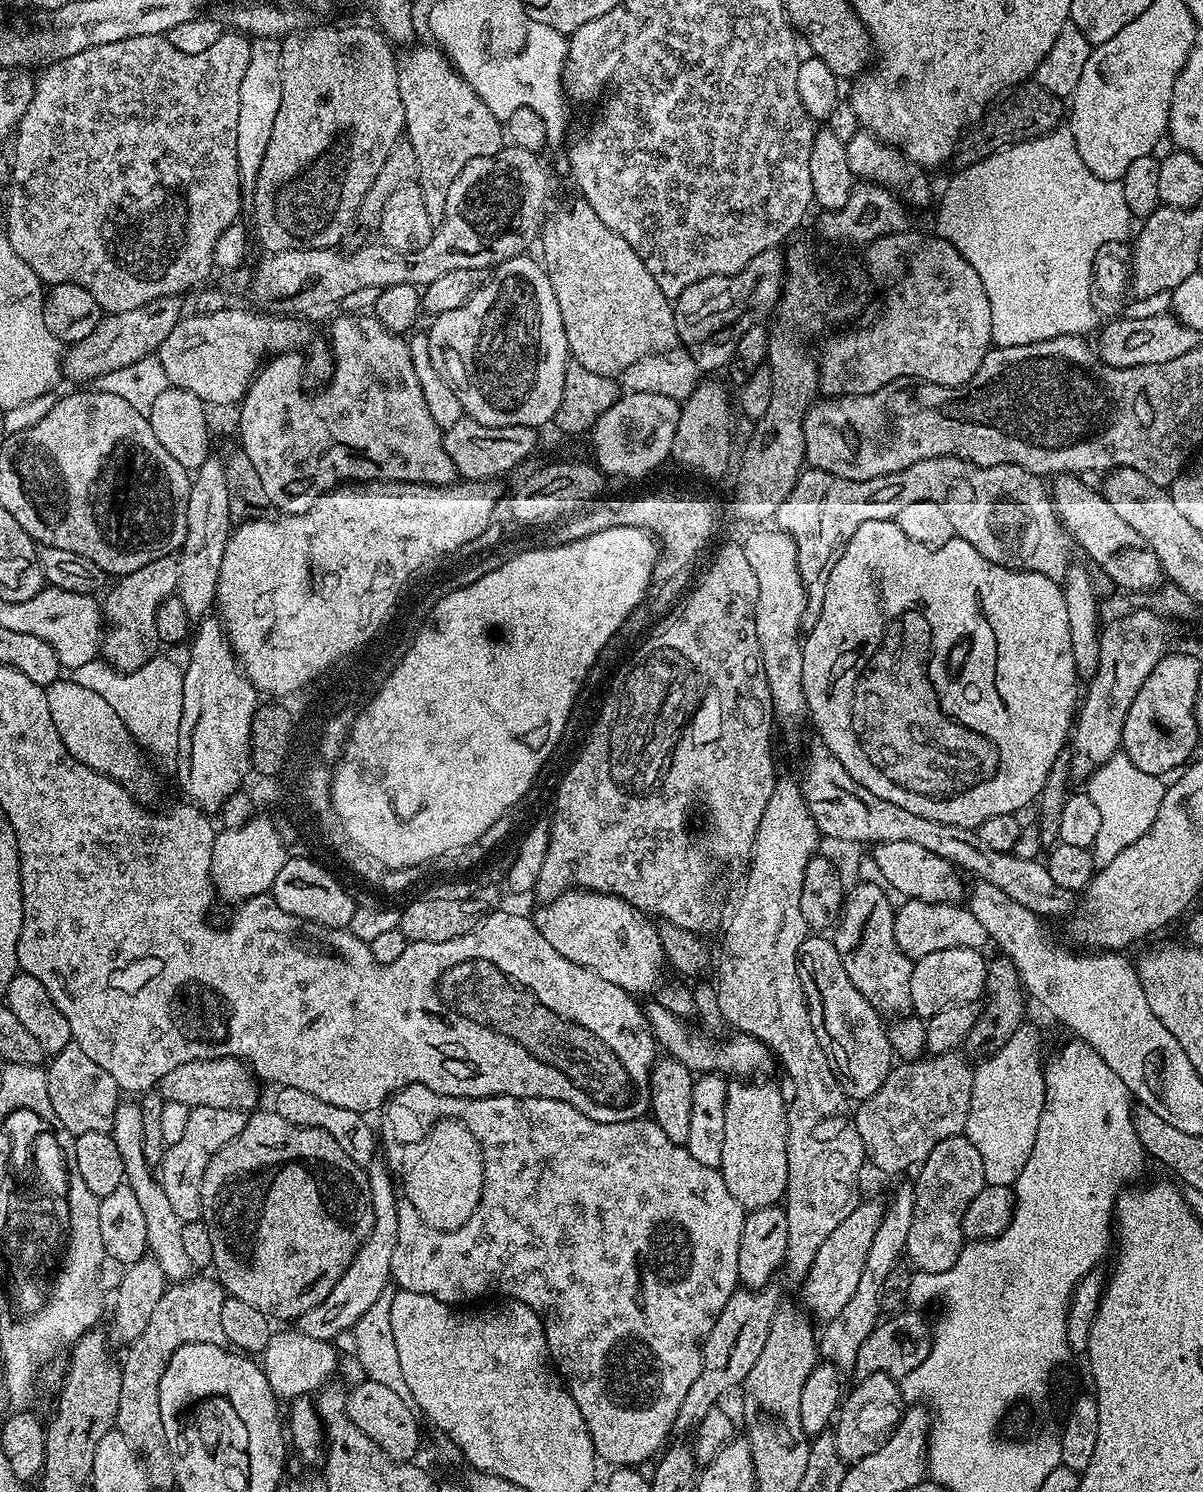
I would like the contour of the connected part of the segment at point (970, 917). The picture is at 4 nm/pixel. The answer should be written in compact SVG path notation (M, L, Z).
M925 900L903 901L901 908L895 909L894 942L906 955L919 958L926 954L934 954L934 950L950 950L951 948L983 949L989 943L985 928L978 923L978 918L960 902L935 904Z

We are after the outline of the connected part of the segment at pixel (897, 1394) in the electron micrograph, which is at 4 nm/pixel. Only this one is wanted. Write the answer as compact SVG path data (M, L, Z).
M875 1372L863 1377L859 1383L860 1385L849 1396L847 1393L843 1397L840 1411L834 1421L836 1445L840 1451L840 1459L845 1462L861 1460L866 1458L866 1454L873 1452L878 1447L878 1440L875 1440L875 1436L887 1437L899 1424L906 1407L899 1383L886 1373Z

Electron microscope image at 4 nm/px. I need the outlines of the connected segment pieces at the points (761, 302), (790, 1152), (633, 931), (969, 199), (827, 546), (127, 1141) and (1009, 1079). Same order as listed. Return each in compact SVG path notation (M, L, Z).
M771 248L750 261L741 272L729 276L707 276L694 286L686 286L680 296L675 297L676 329L688 348L694 362L705 373L715 368L723 369L738 346L738 338L750 330L750 326L761 323L768 311L780 303L786 275L786 256Z
M777 779L774 786L774 794L770 794L770 802L766 802L766 811L762 814L762 822L758 822L758 834L756 841L752 847L752 855L750 863L747 865L748 877L744 880L744 889L740 892L740 901L736 904L736 909L732 912L732 917L723 925L724 941L720 944L720 977L714 980L714 987L718 998L718 1010L723 1016L723 1023L733 1024L737 1033L745 1036L753 1036L755 1040L760 1040L770 1051L773 1057L784 1067L784 1072L788 1075L788 1080L792 1083L792 1092L796 1097L787 1101L788 1106L788 1141L786 1142L786 1154L788 1155L788 1190L782 1201L782 1207L786 1214L786 1254L784 1255L783 1271L788 1271L788 1276L796 1282L803 1281L808 1271L814 1266L815 1255L822 1246L822 1242L826 1242L826 1238L830 1238L831 1232L838 1227L838 1222L846 1222L849 1214L854 1214L854 1210L862 1203L862 1195L860 1196L860 1167L865 1167L866 1157L864 1155L864 1143L856 1129L856 1121L854 1119L854 1104L847 1094L842 1090L840 1085L840 1077L836 1075L835 1067L826 1054L826 1050L822 1046L822 1042L818 1042L818 1034L812 1025L810 1018L810 1010L808 1009L808 999L804 993L804 987L800 981L800 975L796 969L796 959L798 958L798 946L802 946L805 936L809 935L810 929L806 918L802 918L802 874L806 874L806 866L817 855L816 848L822 843L822 837L818 826L814 822L814 818L808 809L808 803L804 797L804 789L799 783L796 784L792 780Z
M569 890L557 900L541 903L539 906L541 908L534 915L536 929L542 934L542 938L546 938L546 942L550 942L550 946L554 946L554 950L558 950L558 954L562 954L562 958L570 958L570 962L633 994L651 993L661 983L660 971L665 971L666 959L662 950L662 938L658 938L656 924L648 913L620 896L587 890Z
M1061 126L1056 131L1027 140L1021 144L1009 144L1008 147L992 153L977 164L970 164L959 169L960 173L948 184L944 197L940 200L940 209L936 212L936 228L941 240L949 240L956 249L974 266L982 286L986 290L986 298L990 302L990 326L992 327L992 343L997 348L1006 346L1026 346L1030 342L1042 342L1059 336L1084 336L1092 327L1097 327L1098 315L1091 304L1091 282L1095 252L1100 244L1112 240L1123 241L1128 232L1130 213L1126 206L1126 194L1122 194L1119 180L1104 181L1096 177L1086 168L1079 157L1074 138L1067 127Z
M943 456L914 462L906 470L869 480L838 478L808 466L801 471L794 490L778 506L774 517L775 527L790 534L798 550L798 570L808 599L805 629L812 628L818 622L818 614L822 614L830 570L834 570L834 562L838 562L854 530L862 522L893 519L902 506L919 500L938 502L950 517L956 536L970 542L990 562L1053 578L1063 577L1073 563L1074 545L1056 516L1045 481L1022 466L979 468L957 456Z
M122 1102L114 1110L114 1126L110 1133L114 1138L114 1146L118 1146L118 1154L122 1154L124 1178L128 1188L138 1198L138 1207L146 1216L146 1238L148 1239L148 1252L153 1260L162 1266L165 1281L179 1282L189 1279L194 1269L190 1257L182 1246L182 1226L185 1221L174 1214L170 1202L166 1199L166 1190L162 1190L159 1179L154 1175L153 1165L148 1163L144 1147L142 1146L142 1110L139 1103Z
M1023 1024L1005 1046L992 1055L987 1055L984 1062L976 1064L973 1069L970 1110L964 1135L982 1157L983 1178L987 1184L1008 1187L1015 1185L1033 1150L1038 1122L1041 1121L1041 1112L1045 1106L1045 1078L1039 1044L1035 1028L1030 1024Z

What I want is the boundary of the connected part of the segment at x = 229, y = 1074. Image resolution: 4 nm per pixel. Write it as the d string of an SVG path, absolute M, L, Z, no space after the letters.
M223 1056L217 1060L191 1060L178 1070L170 1070L158 1085L162 1099L170 1102L182 1102L182 1106L218 1106L218 1110L238 1110L248 1112L255 1109L257 1077L251 1067L235 1056Z

